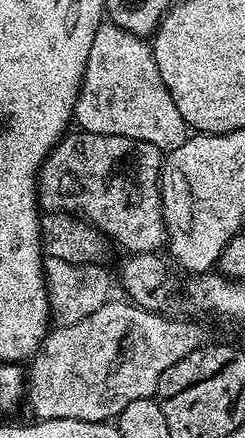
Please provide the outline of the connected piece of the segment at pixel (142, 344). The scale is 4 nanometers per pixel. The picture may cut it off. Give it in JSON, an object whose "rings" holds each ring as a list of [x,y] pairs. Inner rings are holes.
{"rings":[[[110,299],[98,307],[94,315],[78,319],[78,323],[70,327],[53,328],[26,369],[26,405],[32,408],[31,416],[37,421],[78,419],[111,422],[119,418],[126,403],[134,403],[134,399],[155,397],[162,371],[166,371],[166,367],[174,367],[178,359],[186,359],[186,355],[206,344],[204,329],[198,322],[170,321],[160,315],[159,312],[142,309],[124,299]]]}

